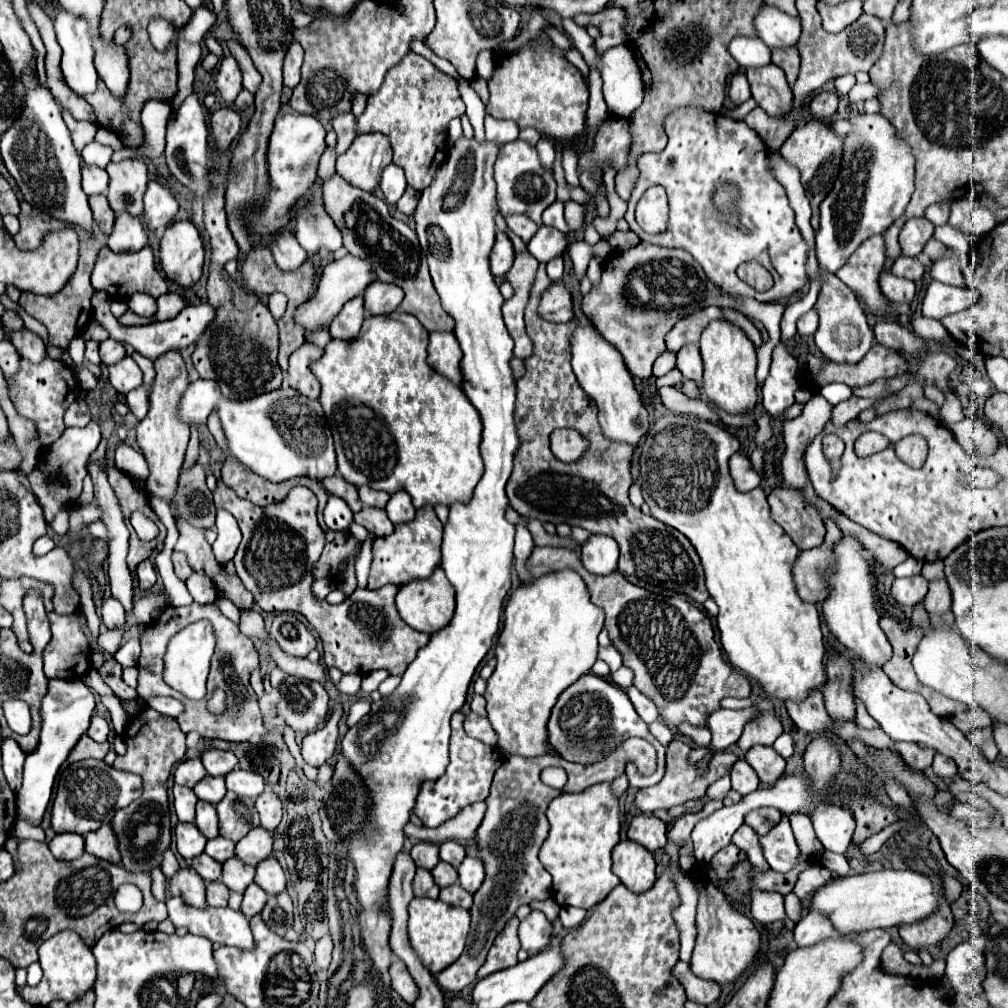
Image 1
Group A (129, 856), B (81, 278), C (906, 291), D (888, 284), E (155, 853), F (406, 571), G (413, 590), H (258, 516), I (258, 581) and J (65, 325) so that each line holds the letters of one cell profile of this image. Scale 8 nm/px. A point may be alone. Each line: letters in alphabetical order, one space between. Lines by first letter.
A E
B J
C D
F
G
H I

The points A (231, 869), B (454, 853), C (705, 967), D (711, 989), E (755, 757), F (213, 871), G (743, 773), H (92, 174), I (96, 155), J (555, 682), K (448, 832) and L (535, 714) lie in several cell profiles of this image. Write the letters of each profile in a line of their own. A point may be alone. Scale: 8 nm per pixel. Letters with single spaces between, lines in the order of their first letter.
A
B
C
D
E
F
G
H
I
J L
K

